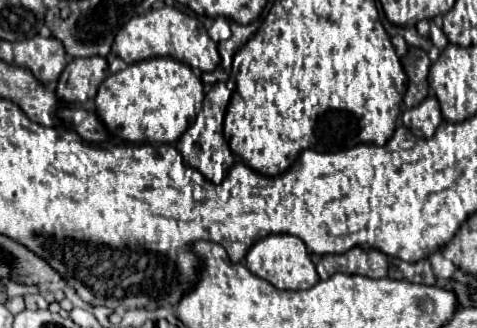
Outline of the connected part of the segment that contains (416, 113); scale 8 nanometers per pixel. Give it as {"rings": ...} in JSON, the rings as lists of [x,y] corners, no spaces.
{"rings":[[[433,95],[421,101],[417,107],[411,107],[403,113],[403,125],[411,129],[413,135],[423,137],[423,139],[429,139],[441,121],[443,117],[441,117],[439,101]]]}

